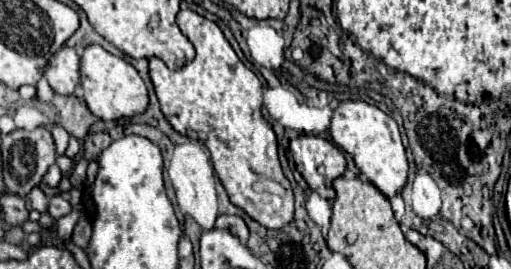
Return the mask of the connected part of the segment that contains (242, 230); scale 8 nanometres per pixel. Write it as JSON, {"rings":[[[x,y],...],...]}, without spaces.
{"rings":[[[218,216],[218,218],[216,218],[216,228],[232,232],[232,234],[238,236],[242,242],[248,240],[248,228],[246,228],[244,220],[238,218],[238,216]]]}

